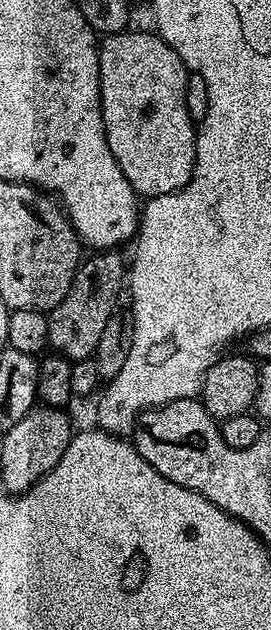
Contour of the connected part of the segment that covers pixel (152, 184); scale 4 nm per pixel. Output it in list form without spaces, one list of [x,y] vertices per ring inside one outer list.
[[[156,32],[110,33],[100,42],[99,87],[101,88],[101,114],[107,147],[119,163],[119,171],[127,175],[134,193],[142,198],[166,197],[182,189],[191,179],[197,158],[197,131],[193,116],[187,111],[187,83],[190,72],[183,59]]]

